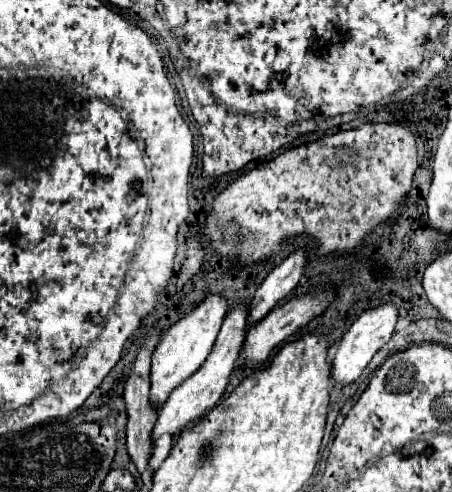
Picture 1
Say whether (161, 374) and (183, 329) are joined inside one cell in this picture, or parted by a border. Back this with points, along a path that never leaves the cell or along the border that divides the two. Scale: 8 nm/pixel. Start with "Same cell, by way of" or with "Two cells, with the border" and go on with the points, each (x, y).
Same cell, by way of (179, 352)

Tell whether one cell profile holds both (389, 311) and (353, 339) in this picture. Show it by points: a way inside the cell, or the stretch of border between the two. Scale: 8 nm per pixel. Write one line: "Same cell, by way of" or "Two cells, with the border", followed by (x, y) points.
Same cell, by way of (352, 334)

